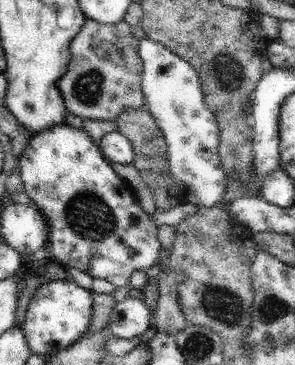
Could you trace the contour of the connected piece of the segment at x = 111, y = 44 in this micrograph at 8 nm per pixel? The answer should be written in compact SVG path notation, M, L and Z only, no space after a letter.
M86 19L80 32L69 44L70 60L65 75L58 85L62 91L66 108L82 120L102 120L102 122L117 122L118 117L128 109L144 109L145 96L142 92L141 80L143 62L138 54L139 40L134 36L131 26L125 21L116 24L104 24L94 19Z

